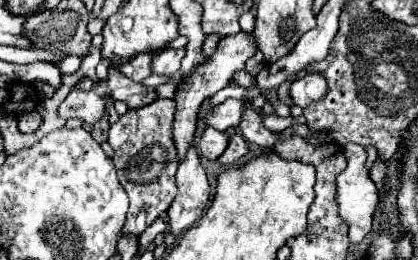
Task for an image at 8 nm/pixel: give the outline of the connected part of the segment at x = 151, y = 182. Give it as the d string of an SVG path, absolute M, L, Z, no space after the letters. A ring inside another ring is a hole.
M157 99L145 107L129 109L119 117L115 125L109 129L109 145L115 149L113 163L119 175L123 189L129 195L129 211L123 227L125 235L141 235L163 211L169 209L169 203L177 195L175 187L175 171L179 165L177 149L171 139L173 125L173 99ZM147 149L147 151L145 151ZM145 163L161 163L155 171L145 171ZM175 165L175 169L173 169Z

